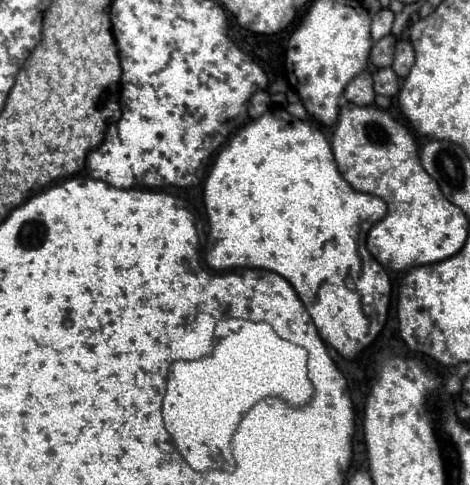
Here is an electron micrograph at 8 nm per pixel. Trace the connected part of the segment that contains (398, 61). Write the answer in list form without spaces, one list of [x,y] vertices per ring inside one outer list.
[[[400,39],[398,45],[396,45],[396,55],[394,55],[392,69],[396,71],[398,77],[404,79],[408,75],[408,71],[412,69],[412,63],[414,63],[414,49],[412,49],[410,41]]]

